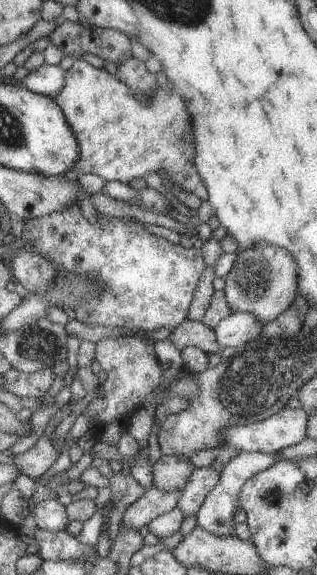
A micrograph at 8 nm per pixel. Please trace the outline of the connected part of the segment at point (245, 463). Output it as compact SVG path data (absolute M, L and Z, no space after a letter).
M242 451L240 455L231 458L223 466L218 484L206 495L202 506L198 509L196 514L197 525L215 535L234 535L236 523L234 522L233 514L239 506L240 489L251 476L278 462L278 456L279 452Z

